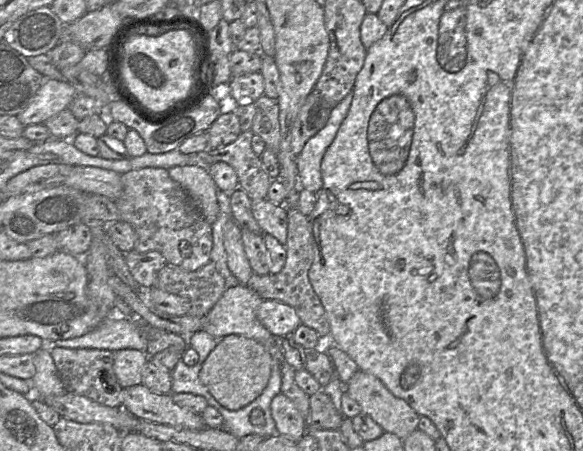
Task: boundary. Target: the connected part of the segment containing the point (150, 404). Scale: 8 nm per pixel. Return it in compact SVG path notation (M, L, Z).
M143 384L122 388L122 407L135 417L168 426L201 430L205 427L200 415L178 406L171 394L159 394Z

